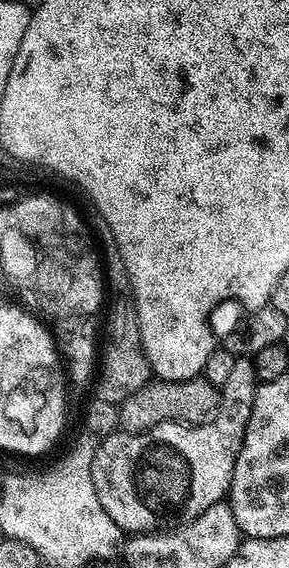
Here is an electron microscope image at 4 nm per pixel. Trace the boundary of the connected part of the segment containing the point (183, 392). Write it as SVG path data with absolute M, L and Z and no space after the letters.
M202 376L183 380L182 382L162 382L150 380L139 392L127 396L117 407L118 427L126 434L138 434L155 428L155 424L178 422L184 426L198 426L208 422L217 411L219 397L218 387L215 387Z

